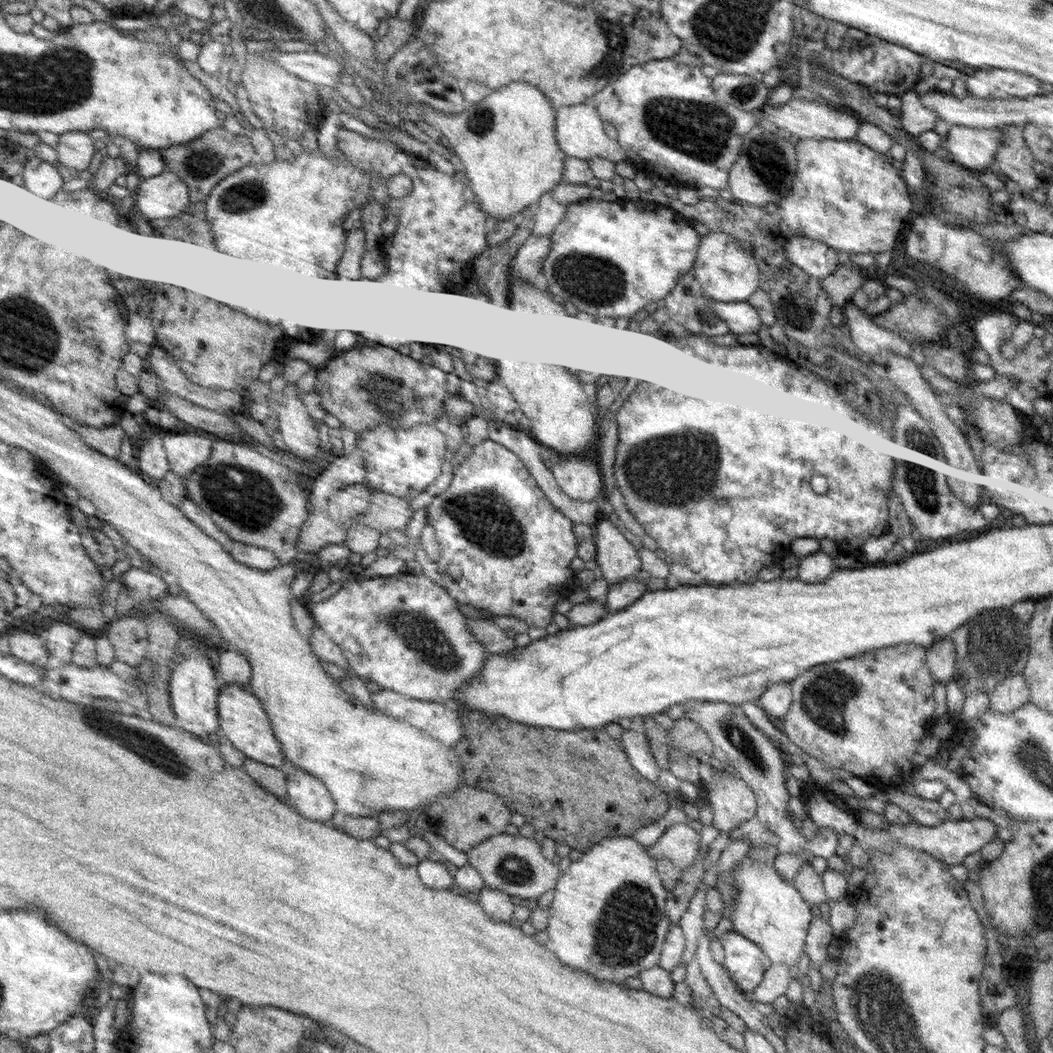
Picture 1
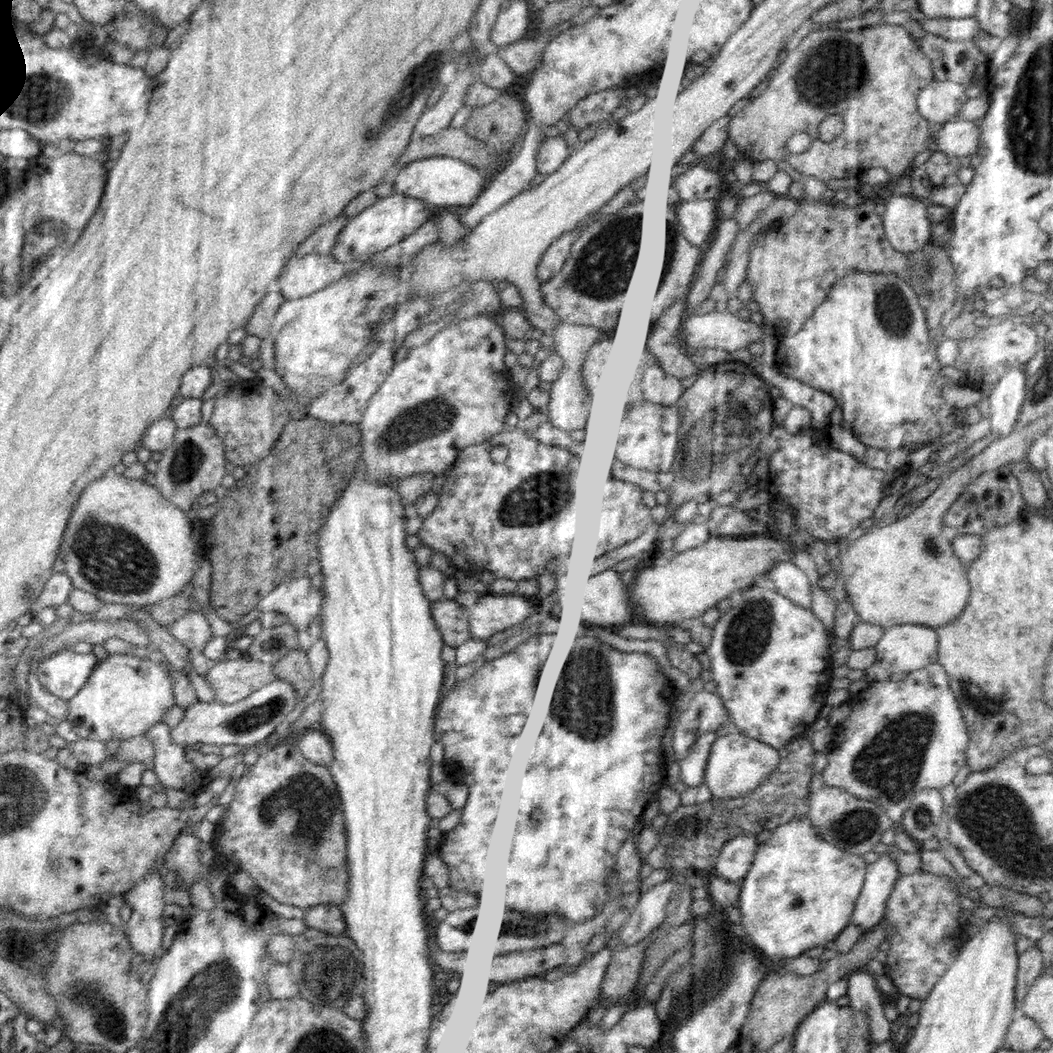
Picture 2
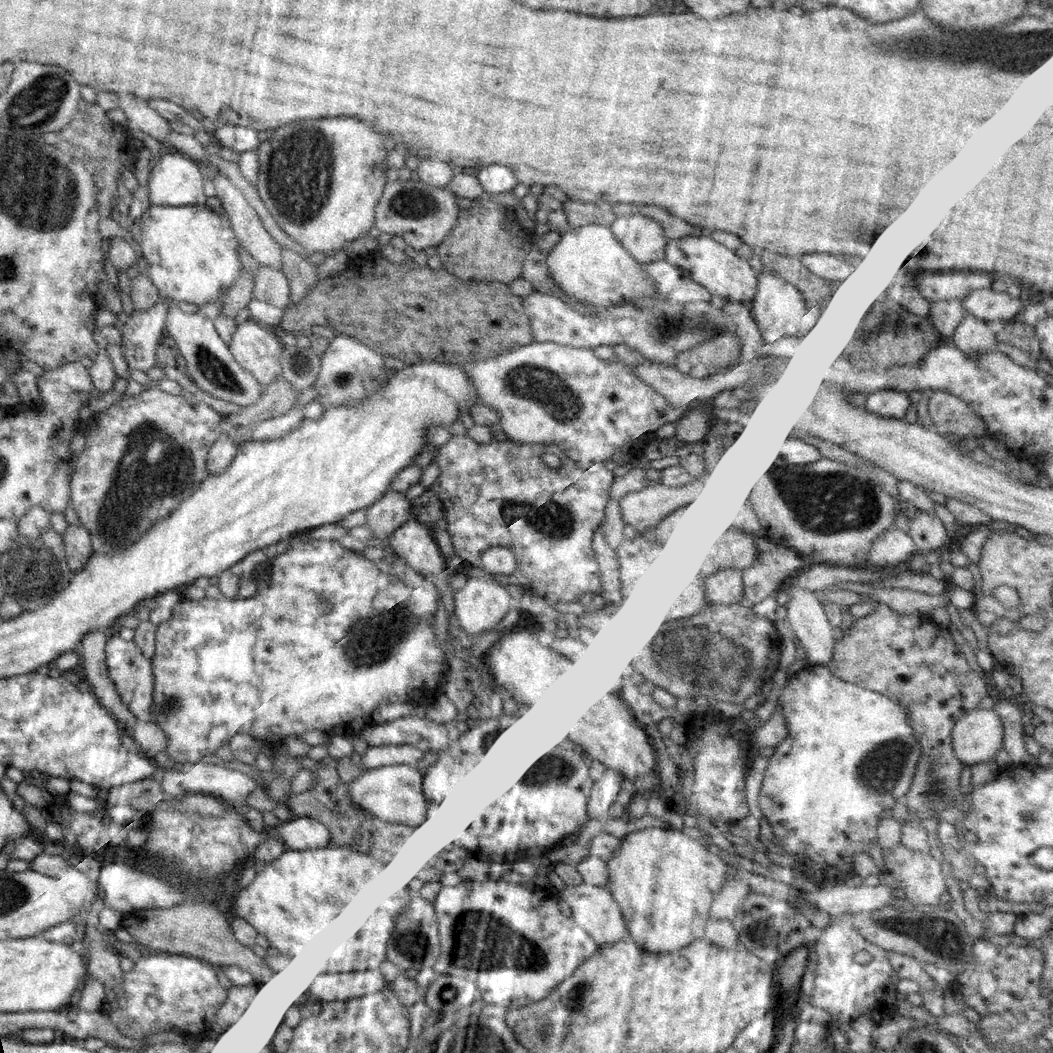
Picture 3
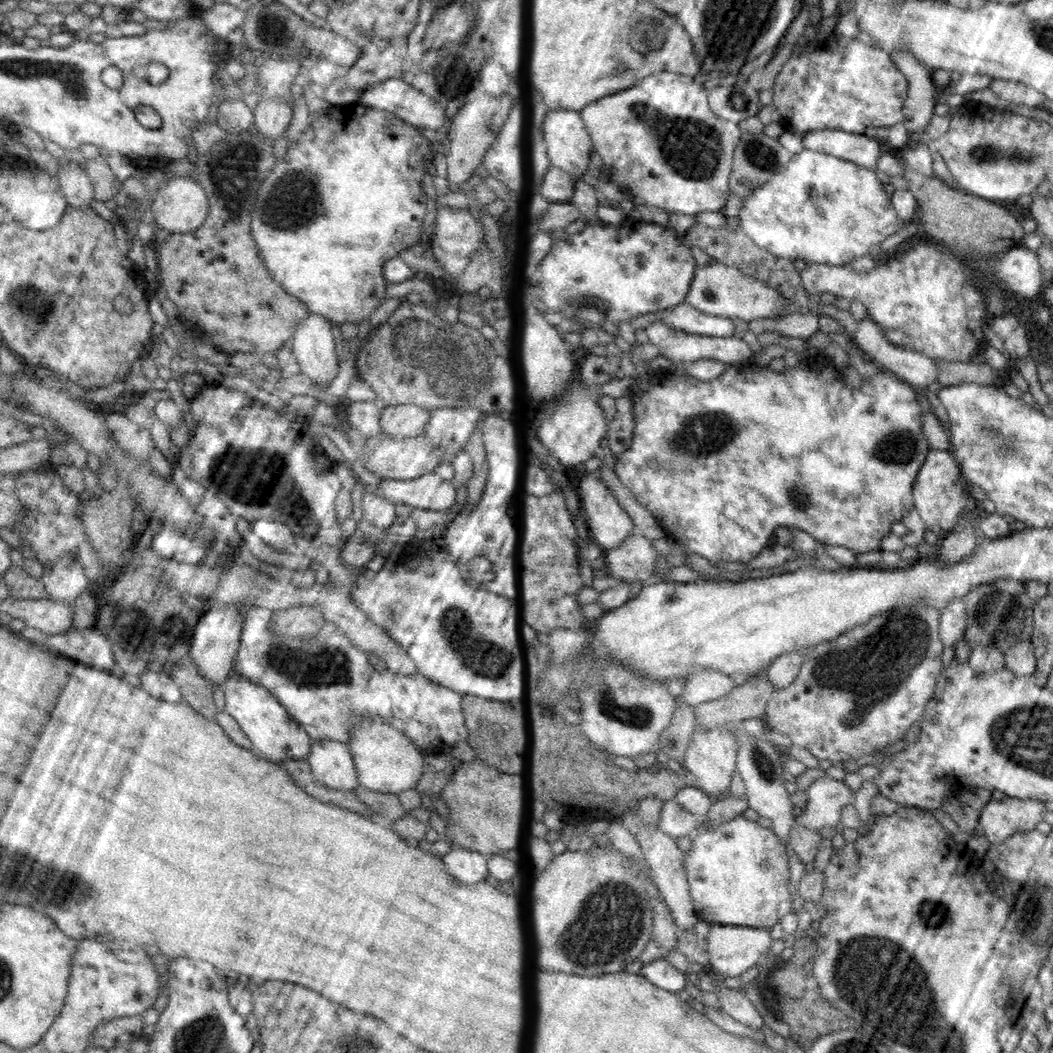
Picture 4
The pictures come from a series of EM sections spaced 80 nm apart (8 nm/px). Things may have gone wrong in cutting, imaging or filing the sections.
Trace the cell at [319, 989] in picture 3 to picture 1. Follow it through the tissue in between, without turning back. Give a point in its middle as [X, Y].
[806, 119]

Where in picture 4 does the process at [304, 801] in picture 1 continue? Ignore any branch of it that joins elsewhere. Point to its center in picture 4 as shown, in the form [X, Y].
[330, 761]

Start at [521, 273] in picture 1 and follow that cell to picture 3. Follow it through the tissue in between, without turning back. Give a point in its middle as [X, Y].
[604, 793]

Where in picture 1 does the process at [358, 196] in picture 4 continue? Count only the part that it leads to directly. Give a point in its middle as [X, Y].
[282, 218]

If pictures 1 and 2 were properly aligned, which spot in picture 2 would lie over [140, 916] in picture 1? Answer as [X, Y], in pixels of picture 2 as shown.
[215, 84]

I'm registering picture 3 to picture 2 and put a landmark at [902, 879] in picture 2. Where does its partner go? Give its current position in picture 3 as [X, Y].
[385, 1000]

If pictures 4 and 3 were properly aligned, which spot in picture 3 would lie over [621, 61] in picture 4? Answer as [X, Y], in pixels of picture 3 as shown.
[568, 1007]

